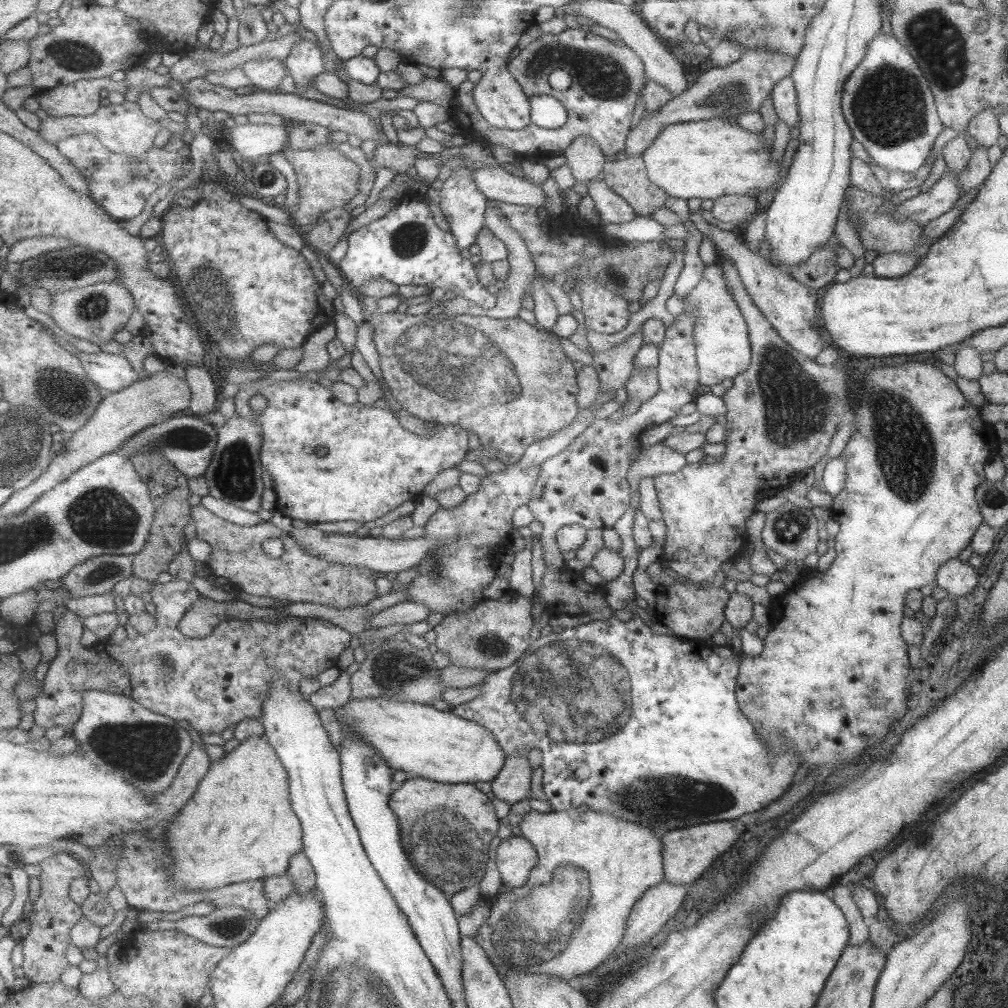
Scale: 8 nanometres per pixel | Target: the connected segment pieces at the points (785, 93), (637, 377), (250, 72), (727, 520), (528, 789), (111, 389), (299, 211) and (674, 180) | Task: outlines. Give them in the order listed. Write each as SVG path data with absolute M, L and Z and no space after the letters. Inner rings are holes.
M787 76L779 80L771 94L778 118L785 122L790 129L799 124L797 94L793 78Z
M657 369L634 372L625 388L628 391L628 402L623 405L624 416L634 415L644 403L660 391Z
M271 58L270 60L254 60L243 65L242 69L248 78L251 79L255 89L276 92L281 90L280 84L282 80L286 80L286 68L290 71L286 60L284 61L285 65L282 63L282 59L280 58Z
M726 256L718 257L723 277L729 293L742 311L747 322L751 344L751 364L745 372L734 378L734 385L722 396L726 403L726 429L728 432L722 441L725 444L721 460L714 464L688 463L674 474L661 474L655 477L663 521L667 526L663 542L664 552L659 561L685 582L675 583L662 588L655 601L655 613L658 622L666 624L675 635L684 638L702 639L713 637L724 624L724 609L729 593L724 589L727 575L722 571L722 564L735 559L744 551L748 539L746 521L754 511L760 499L773 497L777 491L788 487L794 478L801 477L806 468L813 467L828 456L828 446L846 411L852 411L853 391L857 385L850 380L850 374L838 366L822 366L816 360L801 354L792 348L754 304L742 282L737 266ZM706 580L708 586L700 582Z
M517 754L507 760L507 765L492 782L492 793L512 806L526 800L532 794L534 769L525 754Z
M80 352L83 366L92 380L109 394L121 392L140 381L140 374L122 354L86 354Z
M332 143L320 145L313 149L295 149L287 147L286 157L297 173L299 196L301 201L291 209L286 208L295 220L297 227L306 231L311 225L317 224L327 212L350 204L361 192L362 168Z
M710 118L665 126L643 152L642 158L647 162L647 175L653 184L664 189L669 197L684 200L710 198L715 201L726 195L746 195L753 188L758 188L761 192L775 188L776 182L780 182L781 162L772 162L771 149L772 144L765 142L763 134L748 132L733 120Z

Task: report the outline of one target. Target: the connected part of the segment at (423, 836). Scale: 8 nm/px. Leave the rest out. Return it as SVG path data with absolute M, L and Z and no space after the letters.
M418 776L408 779L394 792L391 807L402 822L404 847L407 848L408 855L412 856L412 863L448 894L451 900L459 892L478 886L486 878L490 844L498 836L502 824L491 793L482 792L475 783L452 784Z

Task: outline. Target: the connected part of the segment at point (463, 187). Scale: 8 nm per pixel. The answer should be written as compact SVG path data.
M458 168L452 172L447 181L441 185L441 210L449 221L451 231L459 239L461 250L477 244L478 234L486 226L490 198L484 194L481 186L473 179L476 169Z

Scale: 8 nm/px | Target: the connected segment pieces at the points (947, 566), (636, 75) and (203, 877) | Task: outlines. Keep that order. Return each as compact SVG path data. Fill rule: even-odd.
M956 557L940 566L933 584L945 588L950 595L961 597L974 592L980 578L976 568Z
M572 28L567 29L561 34L542 34L539 39L527 46L521 53L511 62L510 70L514 76L520 81L524 90L530 95L535 94L549 94L559 98L569 110L569 121L559 129L544 129L536 126L522 130L504 130L499 126L494 126L486 117L480 112L479 104L477 103L475 92L477 85L472 80L467 80L461 84L459 89L459 103L454 106L452 113L454 120L458 123L459 130L465 137L473 138L474 141L493 142L494 144L505 146L513 150L519 158L526 154L536 154L537 150L542 152L553 152L557 150L566 151L572 146L572 143L579 136L588 135L603 149L603 153L609 157L621 156L622 151L626 148L627 138L630 133L630 126L632 126L632 114L634 114L634 106L636 100L644 88L644 66L639 55L632 50L632 47L626 46L620 39L609 40L603 35L596 35L587 31L586 29ZM554 69L564 69L572 73L576 82L573 84L571 90L561 92L556 90L551 85L551 76Z
M253 736L250 740L242 742L234 751L228 753L221 761L214 761L208 776L202 781L199 791L186 804L180 814L167 826L165 839L168 840L168 851L172 854L172 879L175 886L187 890L216 890L237 883L266 880L271 877L282 877L292 868L293 858L305 851L305 835L302 819L296 812L292 800L291 774L279 755L279 751L269 741L267 736Z

